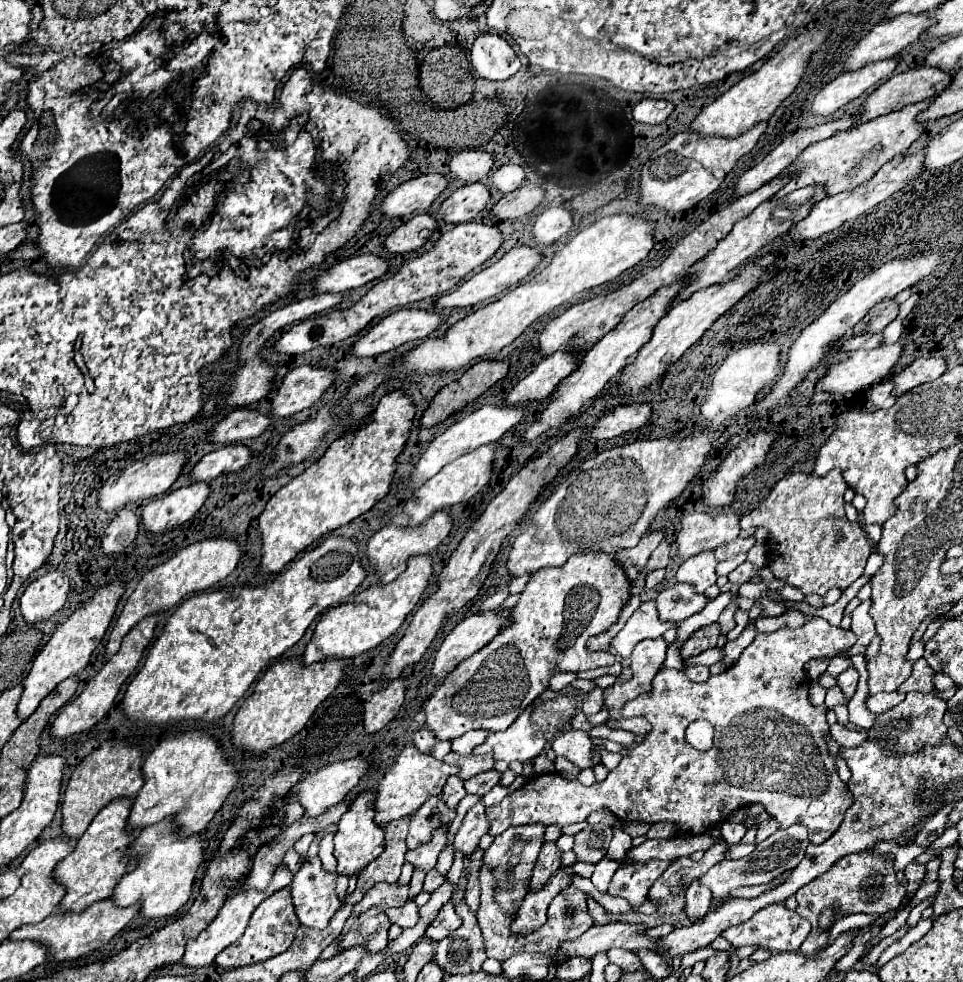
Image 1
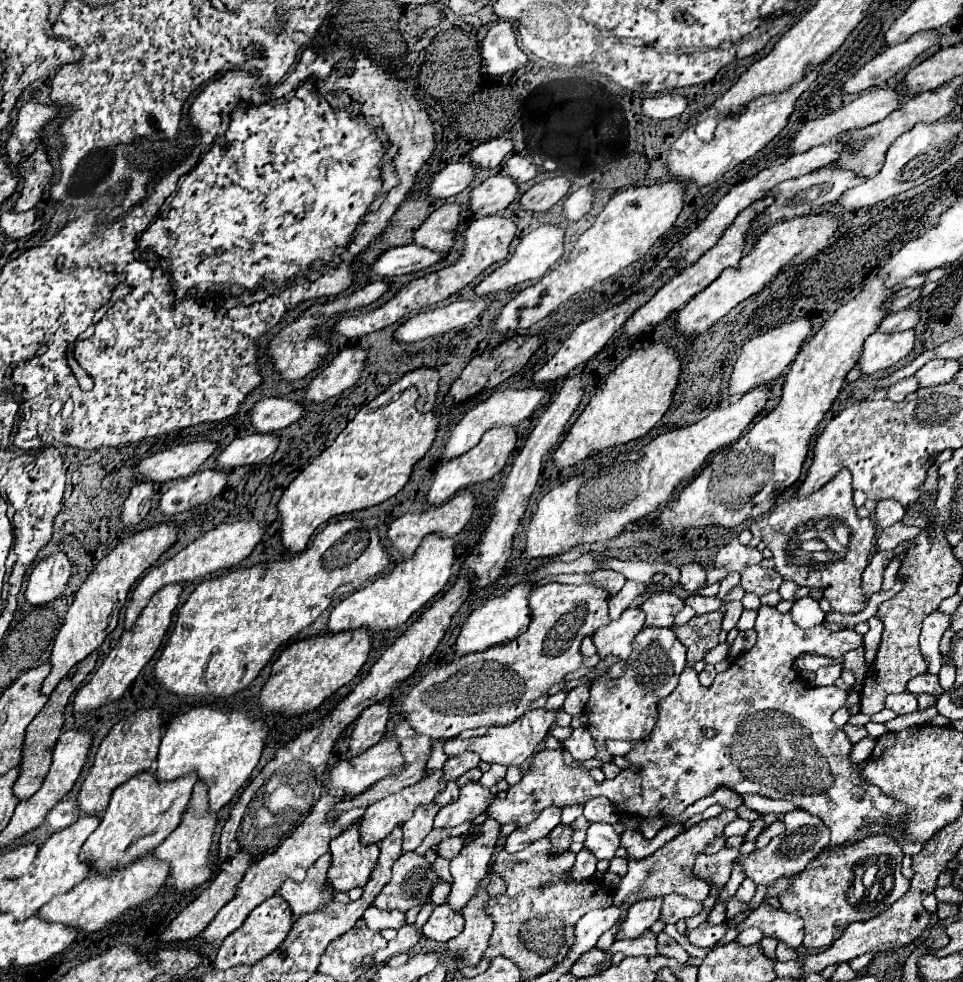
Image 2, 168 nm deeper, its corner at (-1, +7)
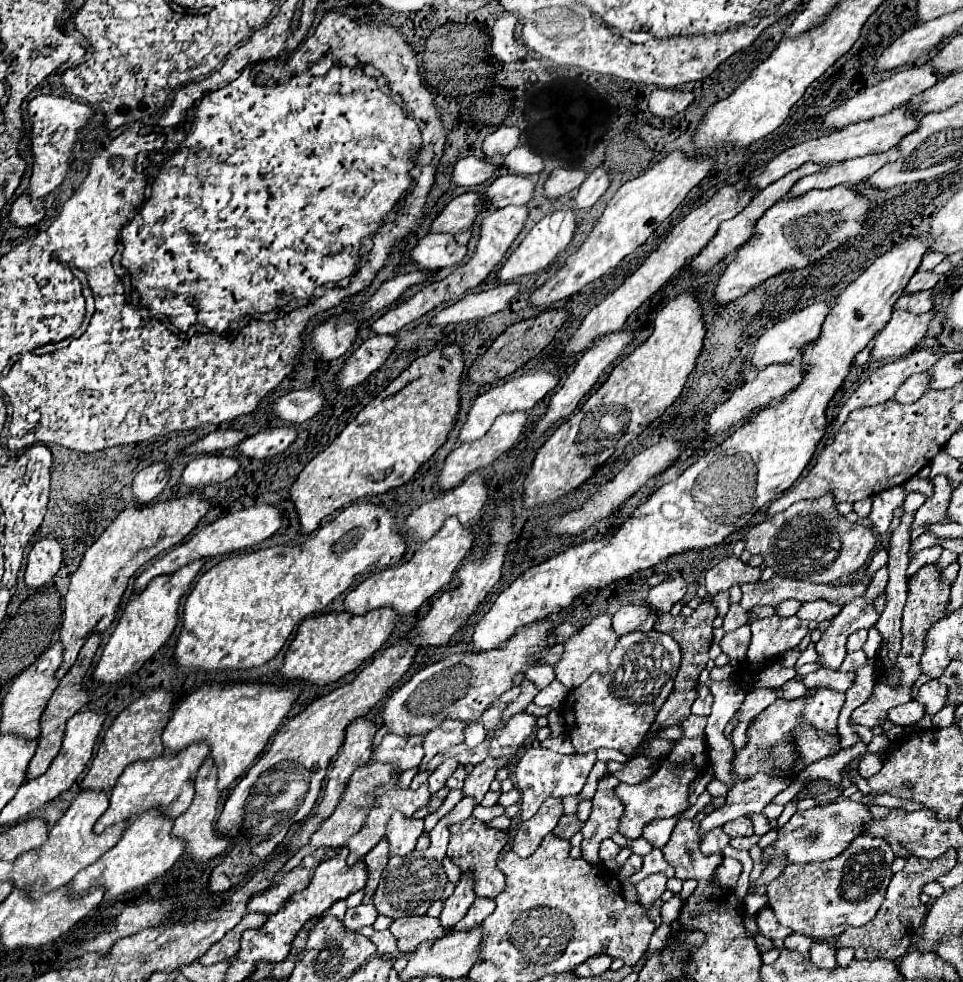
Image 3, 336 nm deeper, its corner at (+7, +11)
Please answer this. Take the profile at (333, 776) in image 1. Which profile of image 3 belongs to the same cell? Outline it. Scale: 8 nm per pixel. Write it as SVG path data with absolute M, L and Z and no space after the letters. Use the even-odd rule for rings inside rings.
M386 734L382 744L372 750L370 762L390 764L394 768L394 774L404 772L408 768L416 768L424 756L422 740L424 736Z

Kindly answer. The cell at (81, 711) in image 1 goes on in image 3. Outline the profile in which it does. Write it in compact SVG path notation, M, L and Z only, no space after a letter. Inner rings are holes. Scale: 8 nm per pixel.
M196 560L196 562L176 570L174 574L158 576L140 594L132 596L132 600L128 602L122 618L118 620L118 626L114 628L108 644L104 646L104 652L98 660L98 664L94 666L94 672L92 672L94 682L100 682L100 684L120 682L122 678L138 672L142 668L142 664L158 652L158 648L174 632L174 626L178 622L180 598L190 588L190 582L194 580L194 576L202 568L202 564L204 564L202 560Z

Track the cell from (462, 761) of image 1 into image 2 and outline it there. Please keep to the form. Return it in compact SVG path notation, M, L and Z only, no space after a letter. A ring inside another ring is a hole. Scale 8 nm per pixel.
M464 752L460 756L452 756L448 758L446 766L444 766L444 782L448 780L456 780L460 778L464 772L468 772L470 768L478 766L478 756L474 756L474 752Z

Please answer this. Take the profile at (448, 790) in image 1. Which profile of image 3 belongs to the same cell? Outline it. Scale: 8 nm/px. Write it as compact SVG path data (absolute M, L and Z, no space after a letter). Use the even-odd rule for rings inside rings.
M444 786L444 788L440 788L436 794L432 794L432 798L430 798L430 802L426 804L426 806L422 806L414 816L416 818L426 818L428 814L432 814L432 812L436 812L440 806L442 806L442 802L446 800L446 796L448 796L448 792L450 792L450 788L448 786Z

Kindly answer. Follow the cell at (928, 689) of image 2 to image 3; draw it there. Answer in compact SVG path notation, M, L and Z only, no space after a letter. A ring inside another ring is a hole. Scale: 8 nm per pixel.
M930 680L930 682L926 682L926 684L918 690L916 700L918 700L920 704L924 704L924 706L926 706L926 712L932 716L932 714L936 714L938 710L944 708L946 686L940 684L938 680Z

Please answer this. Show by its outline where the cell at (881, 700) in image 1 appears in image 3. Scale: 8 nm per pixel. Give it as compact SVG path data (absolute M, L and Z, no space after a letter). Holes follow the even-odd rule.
M910 700L908 704L900 704L900 706L894 706L890 708L888 712L888 718L898 724L898 726L910 726L910 724L916 724L920 718L924 716L924 706L916 700Z

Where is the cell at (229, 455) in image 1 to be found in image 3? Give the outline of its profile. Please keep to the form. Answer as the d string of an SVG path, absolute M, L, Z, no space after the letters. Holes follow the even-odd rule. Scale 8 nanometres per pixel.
M280 426L280 428L266 428L260 430L254 436L248 436L242 440L236 448L242 456L246 458L270 458L278 452L284 452L292 442L296 440L296 430L290 426Z

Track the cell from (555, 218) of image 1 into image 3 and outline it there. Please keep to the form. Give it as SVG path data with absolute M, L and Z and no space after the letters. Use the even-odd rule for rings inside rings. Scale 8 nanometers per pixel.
M596 168L588 174L586 182L578 188L578 196L574 198L574 210L586 210L590 208L610 186L610 172L604 168Z

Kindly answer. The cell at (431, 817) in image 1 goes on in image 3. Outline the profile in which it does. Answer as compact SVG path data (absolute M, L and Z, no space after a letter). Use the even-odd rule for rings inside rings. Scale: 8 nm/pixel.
M394 812L386 826L386 840L390 842L390 854L406 856L416 848L416 840L424 830L424 820L402 816L402 812Z

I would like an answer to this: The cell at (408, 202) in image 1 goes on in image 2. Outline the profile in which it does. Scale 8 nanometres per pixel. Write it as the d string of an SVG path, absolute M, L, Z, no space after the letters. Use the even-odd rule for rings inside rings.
M456 162L448 164L440 174L436 174L430 182L430 196L434 198L450 198L466 190L474 182L474 164Z

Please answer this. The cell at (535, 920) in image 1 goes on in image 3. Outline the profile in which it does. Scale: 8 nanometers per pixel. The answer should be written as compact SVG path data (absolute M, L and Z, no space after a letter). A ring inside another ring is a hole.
M606 774L600 778L598 782L598 790L594 796L594 808L590 818L586 820L586 824L582 826L582 858L590 864L598 864L600 856L598 856L598 846L604 838L610 838L616 830L618 830L618 820L622 818L624 806L622 802L612 794L614 786L618 784L614 774Z

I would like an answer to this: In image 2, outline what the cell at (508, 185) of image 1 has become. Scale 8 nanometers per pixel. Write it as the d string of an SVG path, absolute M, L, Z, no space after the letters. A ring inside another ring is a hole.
M512 154L506 160L506 172L510 178L514 178L516 182L528 182L532 178L538 176L538 166L528 158L528 156L518 156Z

